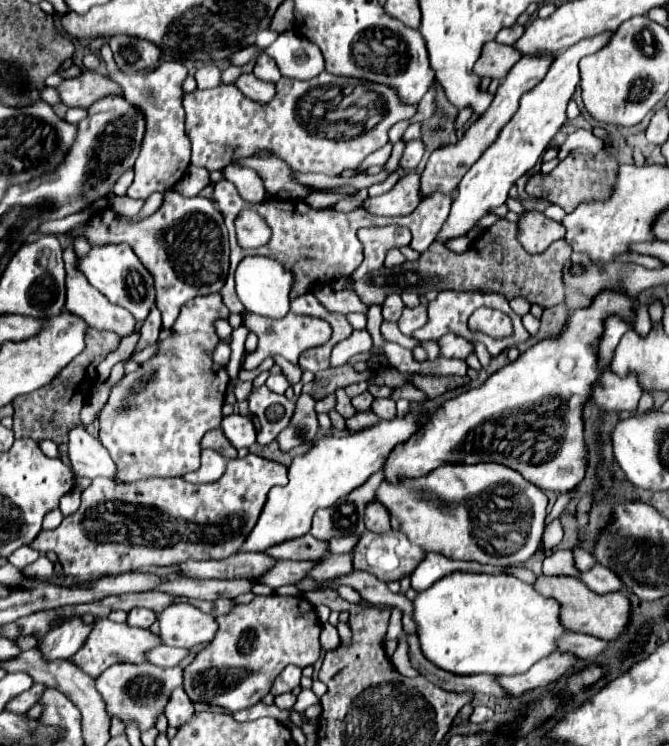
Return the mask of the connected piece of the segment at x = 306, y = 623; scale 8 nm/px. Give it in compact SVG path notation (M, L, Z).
M256 596L248 604L234 606L228 614L216 618L218 632L210 644L206 644L194 660L184 668L184 690L192 702L206 702L222 706L228 712L238 712L258 704L268 692L274 678L290 664L298 668L312 666L320 658L320 620L314 606L302 596Z

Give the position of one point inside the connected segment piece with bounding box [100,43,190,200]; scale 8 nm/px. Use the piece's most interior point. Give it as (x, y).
(165, 155)

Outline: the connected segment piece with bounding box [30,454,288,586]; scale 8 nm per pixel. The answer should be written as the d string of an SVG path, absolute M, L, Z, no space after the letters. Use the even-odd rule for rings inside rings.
M256 454L228 460L224 476L210 484L190 484L182 478L146 478L130 484L94 478L92 484L82 492L80 508L72 516L64 518L58 528L42 530L30 542L30 548L38 550L40 554L48 550L56 552L64 570L64 580L60 582L62 586L88 582L92 574L122 574L140 566L170 566L182 560L222 560L240 552L240 546L256 526L268 490L272 486L284 484L288 484L286 466Z

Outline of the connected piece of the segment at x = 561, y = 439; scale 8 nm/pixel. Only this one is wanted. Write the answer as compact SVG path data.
M616 290L598 292L590 306L570 314L562 332L536 342L518 360L492 374L482 386L444 402L422 434L414 434L406 446L398 446L390 454L384 476L410 474L410 478L418 478L418 474L430 474L430 470L442 464L496 462L518 470L542 490L556 494L574 490L582 482L588 464L582 408L602 372L598 368L602 324L606 318L620 314L634 324L634 302Z

